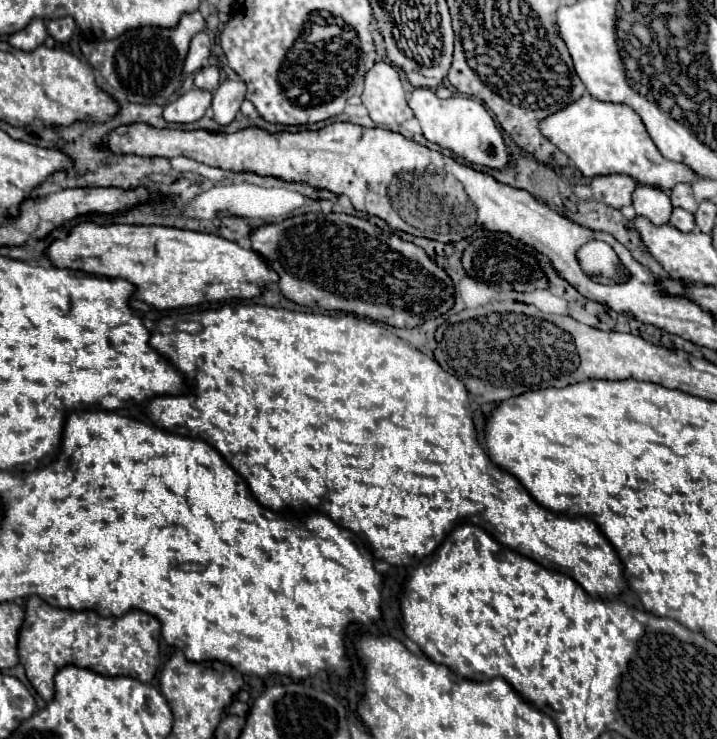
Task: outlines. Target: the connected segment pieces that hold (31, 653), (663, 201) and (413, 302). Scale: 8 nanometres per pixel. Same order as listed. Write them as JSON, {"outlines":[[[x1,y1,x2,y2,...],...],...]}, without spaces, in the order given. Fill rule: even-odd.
{"outlines":[[[40,597,26,601,26,617,18,635,18,655,26,677,36,693,50,703,54,699,54,675,64,665,76,665,100,675,126,675,150,683,158,669,160,623,144,611,122,617,100,617,96,611,74,611,52,607]],[[638,185,632,193,632,205,638,217,650,219,654,225,664,225,670,219,672,205,666,191,650,185]],[[304,213,304,215,294,215,294,217,284,219,282,223,268,223,268,225,252,229,250,231,250,243,252,243,252,249,258,255,262,255,262,259,268,263,268,267,278,273,280,279,278,279,276,285,278,285,280,293,286,299,290,299,290,301,294,301,298,305,310,307,310,309,344,311,344,313,352,313,352,315,358,315,358,317,368,317,368,319,374,319,374,321,380,321,380,323,386,323,386,325,392,325,392,327,408,327,408,329,412,329,412,327,416,327,416,325,420,325,420,323,424,323,428,319,444,315,454,305,454,283,452,283,452,279,442,269,438,269,438,265,420,247,416,247,414,243,402,241,394,233,386,233,386,231,382,231,376,225,370,225,366,219,356,217,356,215,346,215,346,213]]]}

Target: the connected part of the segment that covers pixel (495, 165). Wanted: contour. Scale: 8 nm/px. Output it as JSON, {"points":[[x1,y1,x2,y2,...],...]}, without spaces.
{"points":[[416,87,410,93,408,105,414,111,416,119,420,121,422,133,430,143,454,151,456,155,464,157,468,163,478,163,492,169,504,169,510,163,510,153,508,147,504,145,502,133,498,131,494,119,478,99,460,97,460,95,440,99,432,89]]}

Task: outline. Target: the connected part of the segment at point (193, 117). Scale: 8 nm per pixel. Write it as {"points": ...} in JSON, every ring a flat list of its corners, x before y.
{"points":[[190,89,180,95,176,101,164,107,164,119,170,123,192,123,198,121,212,103,212,91,206,89]]}

